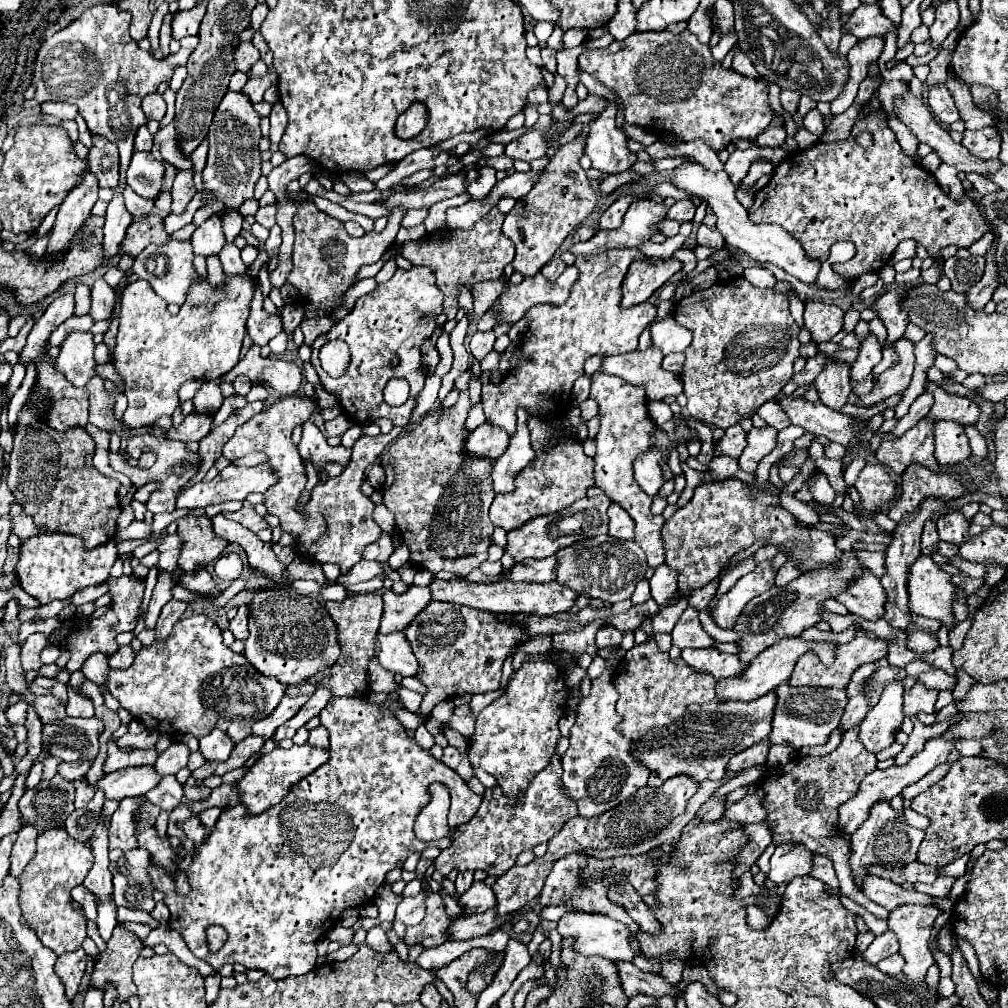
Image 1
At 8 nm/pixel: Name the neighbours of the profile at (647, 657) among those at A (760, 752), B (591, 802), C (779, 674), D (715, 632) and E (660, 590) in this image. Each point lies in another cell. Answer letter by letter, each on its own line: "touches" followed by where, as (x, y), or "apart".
A: touches (741, 751)
B: touches (617, 699)
C: touches (736, 700)
D: apart
E: apart

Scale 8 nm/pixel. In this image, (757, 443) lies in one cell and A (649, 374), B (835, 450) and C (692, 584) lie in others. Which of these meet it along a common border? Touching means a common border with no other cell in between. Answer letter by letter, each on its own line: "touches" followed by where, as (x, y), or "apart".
A: apart
B: apart
C: touches (768, 453)

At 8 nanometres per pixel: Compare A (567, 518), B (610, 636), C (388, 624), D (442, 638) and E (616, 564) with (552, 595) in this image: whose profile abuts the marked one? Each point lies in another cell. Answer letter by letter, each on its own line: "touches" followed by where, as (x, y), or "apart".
A: apart
B: apart
C: touches (430, 592)
D: touches (478, 608)
E: touches (567, 587)

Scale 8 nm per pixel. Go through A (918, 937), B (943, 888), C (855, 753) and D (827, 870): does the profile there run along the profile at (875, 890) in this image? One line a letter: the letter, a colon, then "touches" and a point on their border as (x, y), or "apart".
A: touches (911, 904)
B: touches (923, 893)
C: touches (872, 900)
D: apart

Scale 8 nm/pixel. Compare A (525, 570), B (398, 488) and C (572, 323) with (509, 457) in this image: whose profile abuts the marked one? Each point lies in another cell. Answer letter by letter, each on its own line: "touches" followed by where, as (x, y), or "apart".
A: apart
B: touches (491, 478)
C: touches (530, 445)

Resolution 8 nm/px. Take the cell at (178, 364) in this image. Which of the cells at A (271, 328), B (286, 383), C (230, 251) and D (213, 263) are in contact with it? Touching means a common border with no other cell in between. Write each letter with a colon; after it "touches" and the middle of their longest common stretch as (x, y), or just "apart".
A: touches (250, 308)
B: touches (229, 369)
C: touches (237, 274)
D: touches (218, 284)

